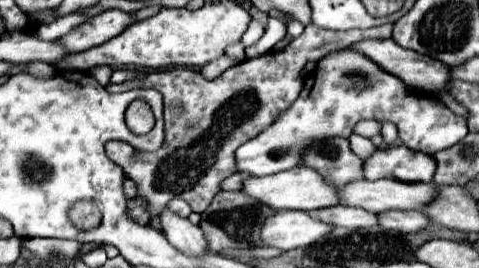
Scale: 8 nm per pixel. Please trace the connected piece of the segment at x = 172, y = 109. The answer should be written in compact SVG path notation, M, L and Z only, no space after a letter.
M310 23L306 25L304 33L296 37L284 51L246 59L226 69L214 81L204 79L196 69L172 67L146 73L142 79L130 79L120 85L110 83L110 93L130 91L136 87L154 87L160 91L166 101L166 137L162 147L152 153L140 153L124 141L110 141L104 145L106 155L136 183L136 197L144 201L152 215L158 215L166 203L176 197L182 197L196 213L202 213L220 191L220 181L236 171L234 151L244 141L264 131L278 117L278 113L284 113L296 101L304 85L302 69L308 61L320 61L328 53L340 51L346 45L362 39L388 39L390 35L390 23L372 29L350 31L328 31Z

